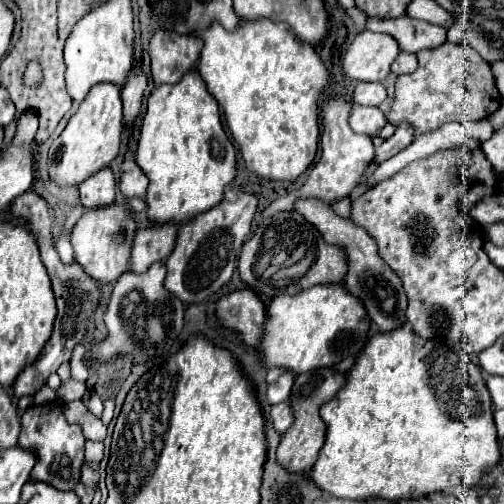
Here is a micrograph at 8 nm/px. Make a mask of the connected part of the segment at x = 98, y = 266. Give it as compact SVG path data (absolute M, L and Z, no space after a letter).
M115 203L111 207L103 207L97 211L85 211L71 233L75 261L85 269L87 275L97 279L99 285L113 285L129 269L133 235L135 223L125 205Z

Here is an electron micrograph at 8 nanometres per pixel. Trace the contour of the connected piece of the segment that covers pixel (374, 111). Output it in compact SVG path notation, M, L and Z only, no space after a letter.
M355 105L351 115L349 115L349 125L353 131L357 133L365 133L365 135L375 135L377 131L383 129L385 125L385 115L379 107L363 107L363 105Z

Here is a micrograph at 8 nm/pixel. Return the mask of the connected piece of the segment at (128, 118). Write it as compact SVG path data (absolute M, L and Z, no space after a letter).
M133 67L127 85L121 91L121 99L123 99L123 115L125 115L125 125L133 127L135 117L139 115L141 109L141 99L143 99L143 91L147 87L145 81L145 73L141 67Z

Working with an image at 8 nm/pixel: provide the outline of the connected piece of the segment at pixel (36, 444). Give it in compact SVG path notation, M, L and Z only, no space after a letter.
M49 401L45 405L31 405L21 417L23 431L19 435L21 449L29 449L37 455L37 463L31 471L31 481L49 483L55 489L71 491L81 479L83 453L85 453L85 435L81 425L67 423L63 405L59 401Z

